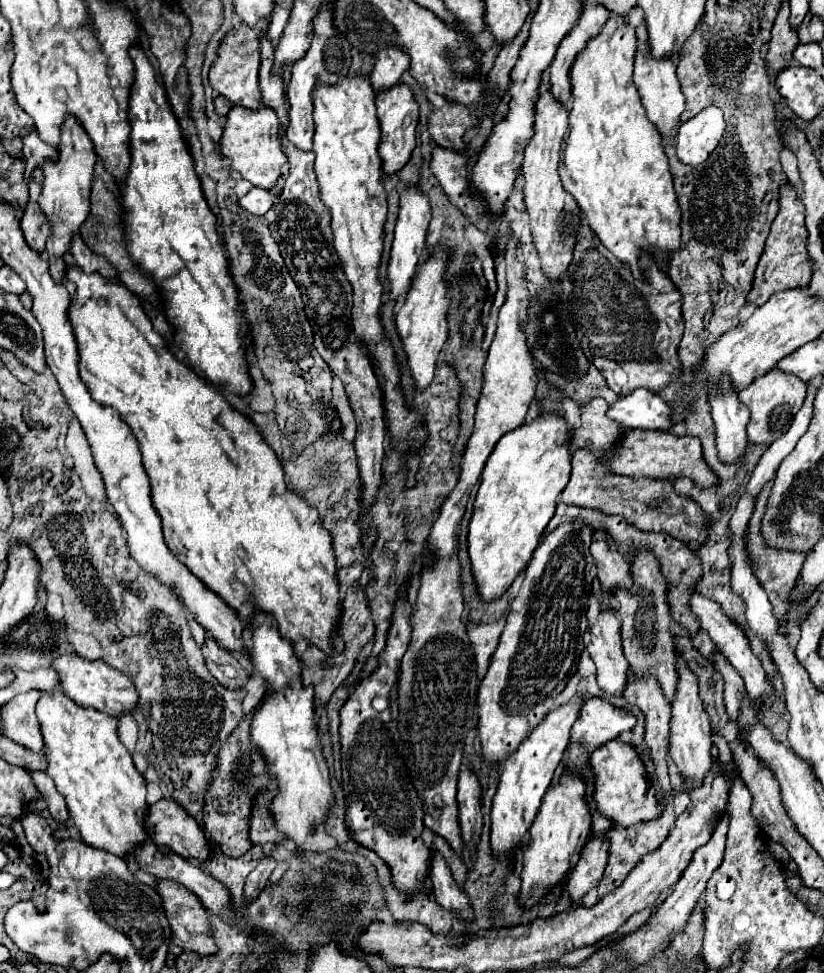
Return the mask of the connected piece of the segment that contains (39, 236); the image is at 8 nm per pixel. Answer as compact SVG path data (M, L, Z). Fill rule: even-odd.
M32 181L28 185L28 203L24 207L20 227L22 227L22 233L28 241L28 245L42 253L44 245L46 245L46 239L52 231L52 225L50 225L50 219L44 215L44 211L38 205L40 193L42 193L42 187Z

